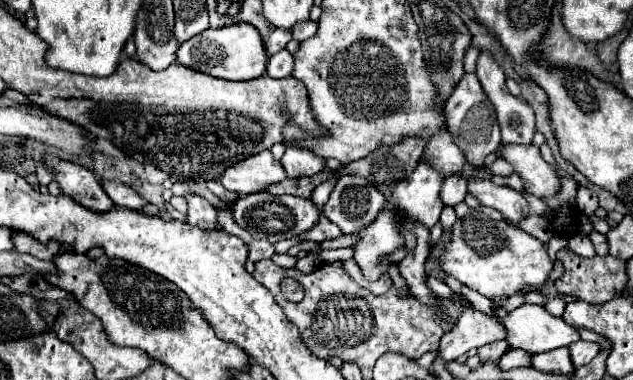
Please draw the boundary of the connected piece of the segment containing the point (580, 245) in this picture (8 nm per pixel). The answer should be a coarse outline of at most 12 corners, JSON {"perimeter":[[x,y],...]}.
{"perimeter":[[586,234],[568,240],[568,250],[582,258],[596,256]]}

